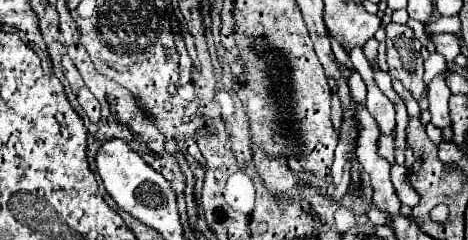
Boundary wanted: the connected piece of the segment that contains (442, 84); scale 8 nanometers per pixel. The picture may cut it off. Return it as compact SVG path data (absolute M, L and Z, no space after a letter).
M439 73L437 77L431 79L429 83L429 91L427 91L427 99L429 99L429 111L433 115L431 123L437 125L439 129L445 129L451 125L451 119L449 119L449 107L447 107L447 101L451 97L451 91L447 87L447 81L445 81L445 73Z

